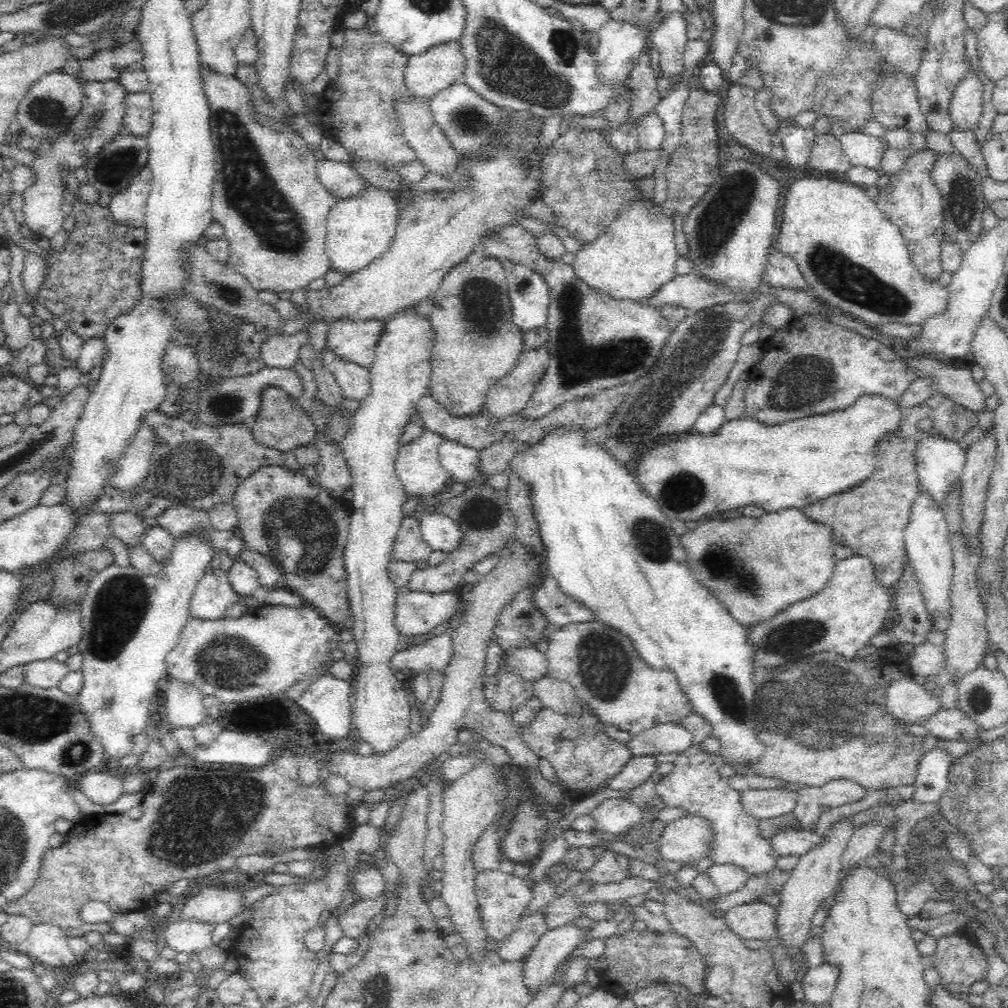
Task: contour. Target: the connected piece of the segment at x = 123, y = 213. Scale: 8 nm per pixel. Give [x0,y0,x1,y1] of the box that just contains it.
[108,165,151,228]

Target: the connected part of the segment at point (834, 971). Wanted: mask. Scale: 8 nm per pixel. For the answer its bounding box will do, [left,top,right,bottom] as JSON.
[800,964,838,1006]

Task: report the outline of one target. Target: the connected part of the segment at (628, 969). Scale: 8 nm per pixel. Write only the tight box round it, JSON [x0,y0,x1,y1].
[594,928,705,997]

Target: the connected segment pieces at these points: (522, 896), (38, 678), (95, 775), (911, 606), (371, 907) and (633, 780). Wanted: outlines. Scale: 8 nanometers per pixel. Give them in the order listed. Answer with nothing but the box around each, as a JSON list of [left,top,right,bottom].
[[475,869,532,939],[22,658,70,689],[75,770,123,805],[888,563,934,645],[338,893,388,939],[604,755,658,791]]

